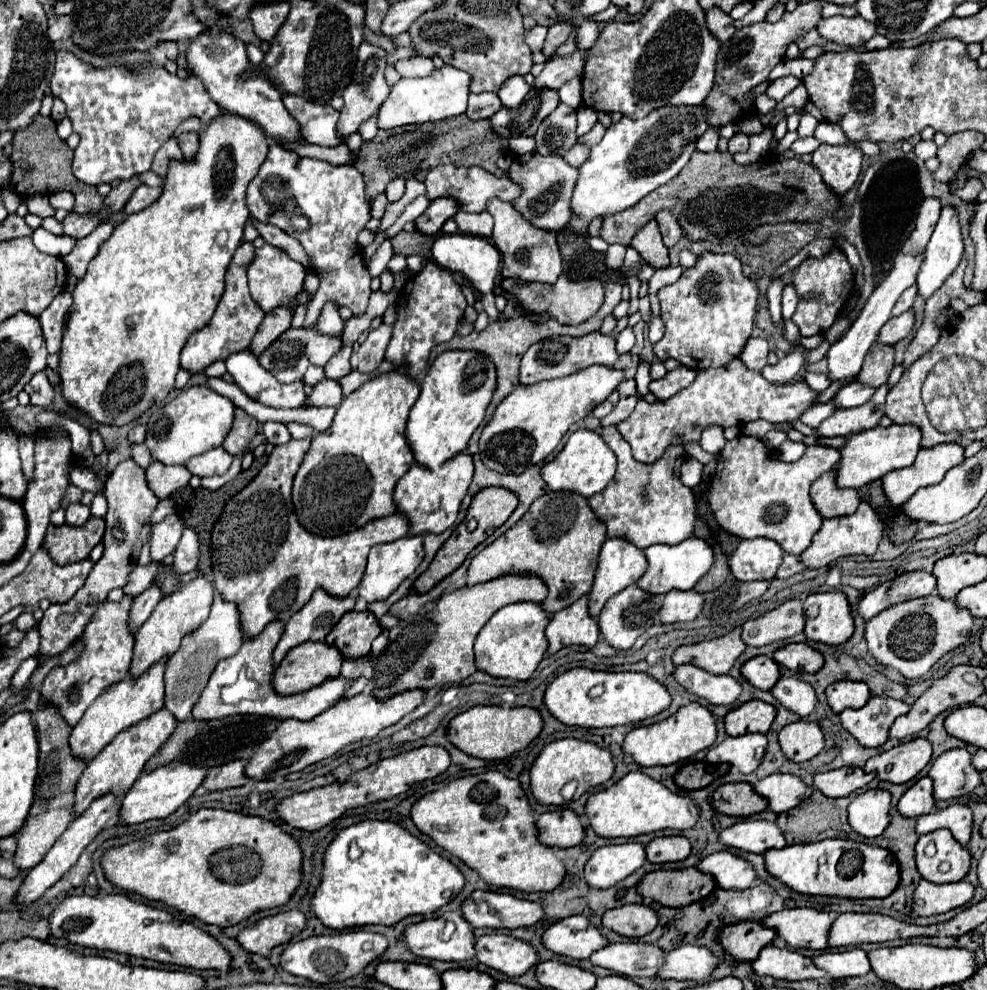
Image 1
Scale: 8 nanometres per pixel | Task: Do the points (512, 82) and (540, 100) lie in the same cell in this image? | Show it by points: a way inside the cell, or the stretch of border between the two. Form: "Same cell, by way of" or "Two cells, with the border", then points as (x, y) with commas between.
Two cells, with the border (502, 108), (514, 109), (520, 107), (525, 102), (526, 96), (529, 94), (529, 91), (532, 88)

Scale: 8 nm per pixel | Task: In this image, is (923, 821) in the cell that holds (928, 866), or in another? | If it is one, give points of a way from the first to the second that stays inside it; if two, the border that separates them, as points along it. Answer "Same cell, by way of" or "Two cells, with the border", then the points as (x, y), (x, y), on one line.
Two cells, with the border (920, 836), (945, 828), (951, 831), (953, 837), (959, 843), (962, 843), (964, 846), (967, 846)

